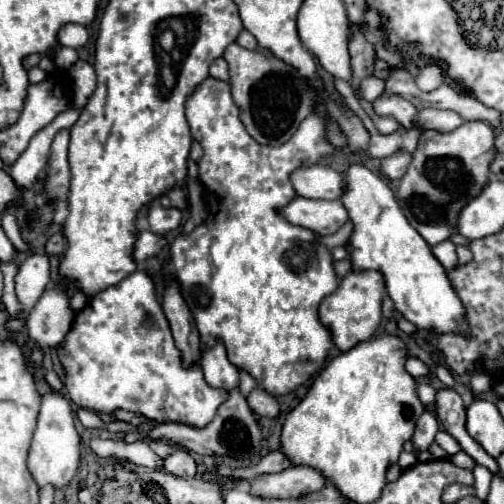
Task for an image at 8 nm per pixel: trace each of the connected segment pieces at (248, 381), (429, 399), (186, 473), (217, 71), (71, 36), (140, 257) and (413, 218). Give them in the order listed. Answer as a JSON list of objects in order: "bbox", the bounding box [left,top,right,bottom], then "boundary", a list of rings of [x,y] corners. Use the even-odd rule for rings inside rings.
[{"bbox":[240,370,256,396],"boundary":[[[240,370],[240,390],[242,390],[242,394],[248,396],[254,388],[256,388],[256,380],[246,370]]]},{"bbox":[418,382,436,406],"boundary":[[[420,382],[418,384],[418,396],[420,396],[420,400],[422,400],[424,406],[434,406],[436,404],[436,390],[430,384]]]},{"bbox":[164,448,196,478],"boundary":[[[178,448],[174,454],[164,458],[164,470],[174,476],[180,476],[180,478],[194,478],[196,476],[196,462],[190,456],[190,452]]]},{"bbox":[210,58,228,80],"boundary":[[[218,58],[218,60],[212,62],[210,76],[216,78],[216,80],[228,80],[228,64],[224,62],[224,58]]]},{"bbox":[58,24,88,48],"boundary":[[[64,24],[58,30],[58,42],[62,46],[70,46],[70,48],[82,48],[88,42],[88,32],[82,24]]]},{"bbox":[132,232,166,264],"boundary":[[[138,232],[132,256],[138,264],[144,264],[144,260],[154,256],[164,244],[166,244],[166,240],[162,236],[156,236],[154,232]]]},{"bbox":[396,122,496,246],"boundary":[[[466,122],[448,134],[424,130],[414,160],[400,178],[396,200],[408,222],[430,246],[458,234],[456,214],[460,216],[460,210],[488,186],[490,164],[496,158],[494,138],[496,134],[486,122]]]}]

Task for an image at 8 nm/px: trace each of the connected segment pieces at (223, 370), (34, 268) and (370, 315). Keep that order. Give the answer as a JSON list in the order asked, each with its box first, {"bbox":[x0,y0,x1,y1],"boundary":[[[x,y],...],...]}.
[{"bbox":[200,340,238,390],"boundary":[[[220,340],[210,348],[202,348],[200,366],[210,386],[224,390],[232,390],[238,386],[238,368],[228,360],[226,348]]]},{"bbox":[14,254,50,314],"boundary":[[[30,254],[30,256],[18,266],[18,274],[16,274],[14,282],[16,282],[16,296],[18,296],[18,300],[22,302],[22,306],[26,308],[26,314],[28,314],[28,310],[34,308],[36,300],[42,296],[46,284],[50,282],[50,258],[48,258],[46,254]]]},{"bbox":[320,270,386,351],"boundary":[[[350,270],[342,280],[336,292],[328,294],[320,304],[320,320],[330,328],[334,344],[340,351],[354,348],[358,342],[370,340],[382,320],[382,298],[386,294],[386,284],[382,272],[376,270]]]}]

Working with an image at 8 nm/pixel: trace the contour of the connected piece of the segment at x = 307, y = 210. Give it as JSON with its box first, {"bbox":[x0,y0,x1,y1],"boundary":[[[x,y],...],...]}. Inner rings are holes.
{"bbox":[282,198,348,236],"boundary":[[[296,198],[282,210],[282,214],[288,218],[288,222],[310,228],[322,236],[338,232],[348,220],[348,212],[340,200]]]}

